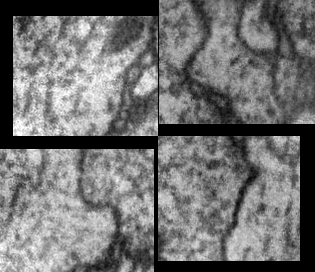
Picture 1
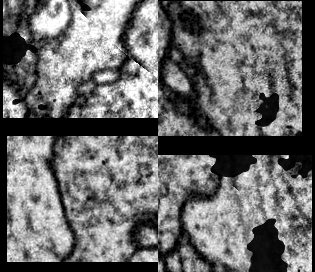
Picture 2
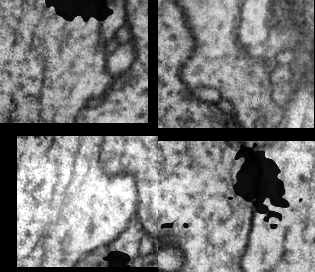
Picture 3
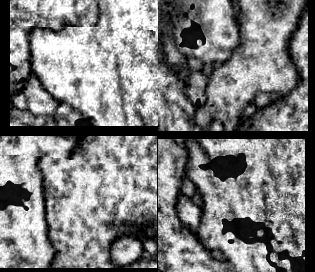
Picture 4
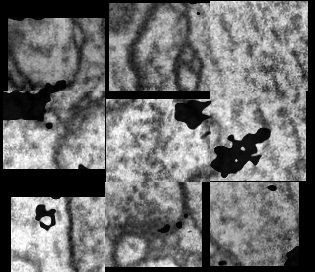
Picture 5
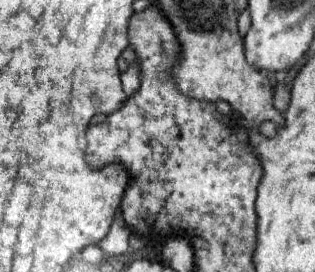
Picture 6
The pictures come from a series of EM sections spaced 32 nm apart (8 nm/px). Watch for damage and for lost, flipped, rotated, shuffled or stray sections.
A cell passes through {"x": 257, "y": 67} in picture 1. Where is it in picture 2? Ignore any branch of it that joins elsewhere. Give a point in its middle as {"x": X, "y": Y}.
{"x": 87, "y": 47}

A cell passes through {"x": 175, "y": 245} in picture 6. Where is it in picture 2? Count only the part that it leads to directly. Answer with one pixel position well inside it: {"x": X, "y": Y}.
{"x": 147, "y": 237}

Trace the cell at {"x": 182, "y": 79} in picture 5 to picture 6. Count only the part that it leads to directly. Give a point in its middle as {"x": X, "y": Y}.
{"x": 131, "y": 78}

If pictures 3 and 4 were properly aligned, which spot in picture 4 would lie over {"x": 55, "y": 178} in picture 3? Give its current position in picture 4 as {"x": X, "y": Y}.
{"x": 112, "y": 38}

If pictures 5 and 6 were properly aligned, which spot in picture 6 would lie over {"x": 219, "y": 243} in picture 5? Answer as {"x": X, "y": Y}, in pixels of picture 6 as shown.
{"x": 79, "y": 250}

